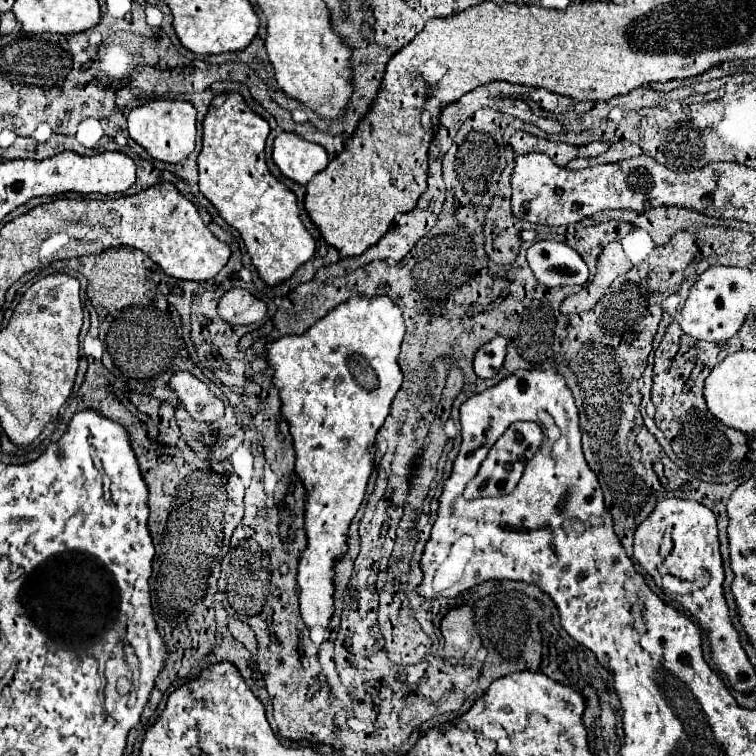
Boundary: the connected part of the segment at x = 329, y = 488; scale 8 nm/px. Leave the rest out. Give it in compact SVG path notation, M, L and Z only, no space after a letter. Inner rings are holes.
M351 295L347 301L339 303L335 309L331 309L323 319L319 319L317 323L313 323L303 335L287 335L281 337L273 343L269 343L265 347L265 357L267 357L267 365L273 369L273 383L279 391L281 397L281 415L287 419L289 423L289 431L293 437L293 447L295 447L295 475L301 479L303 487L305 487L305 535L307 535L307 547L299 559L299 569L297 569L297 583L299 583L299 605L301 605L301 617L305 621L305 625L309 629L313 627L327 627L331 613L333 613L333 561L345 553L345 535L347 535L347 527L351 523L351 519L355 517L363 495L365 495L365 487L367 487L367 479L371 475L373 469L373 459L375 459L375 435L381 429L385 417L389 415L391 403L395 393L401 387L403 375L399 369L399 353L401 353L401 343L405 339L405 323L401 317L401 311L397 307L397 303L391 303L391 299L387 299L385 295L379 297L367 297L367 295Z

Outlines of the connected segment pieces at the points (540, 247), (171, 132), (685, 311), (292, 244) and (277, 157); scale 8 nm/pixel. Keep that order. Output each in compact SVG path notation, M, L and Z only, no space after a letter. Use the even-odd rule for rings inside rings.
M539 241L527 249L527 261L535 279L545 287L583 285L589 277L581 255L557 241ZM571 263L579 263L571 269Z
M157 99L133 109L127 117L129 135L139 143L153 159L165 163L179 163L187 159L195 149L195 107L189 101Z
M711 265L699 275L695 285L689 291L685 307L681 309L679 325L683 333L699 341L725 341L733 337L745 321L745 315L751 309L753 299L753 281L751 271L741 267Z
M227 91L217 101L211 103L209 113L203 119L203 149L199 153L197 163L199 163L199 191L213 203L219 215L241 233L251 263L259 271L261 279L267 285L277 285L289 279L297 267L301 267L313 257L315 239L301 221L295 193L287 189L283 183L279 183L267 169L265 163L267 135L269 135L269 123L261 115L253 113L239 93Z
M283 131L273 143L273 163L287 179L307 185L315 173L327 167L329 157L321 145L305 141L297 133Z

